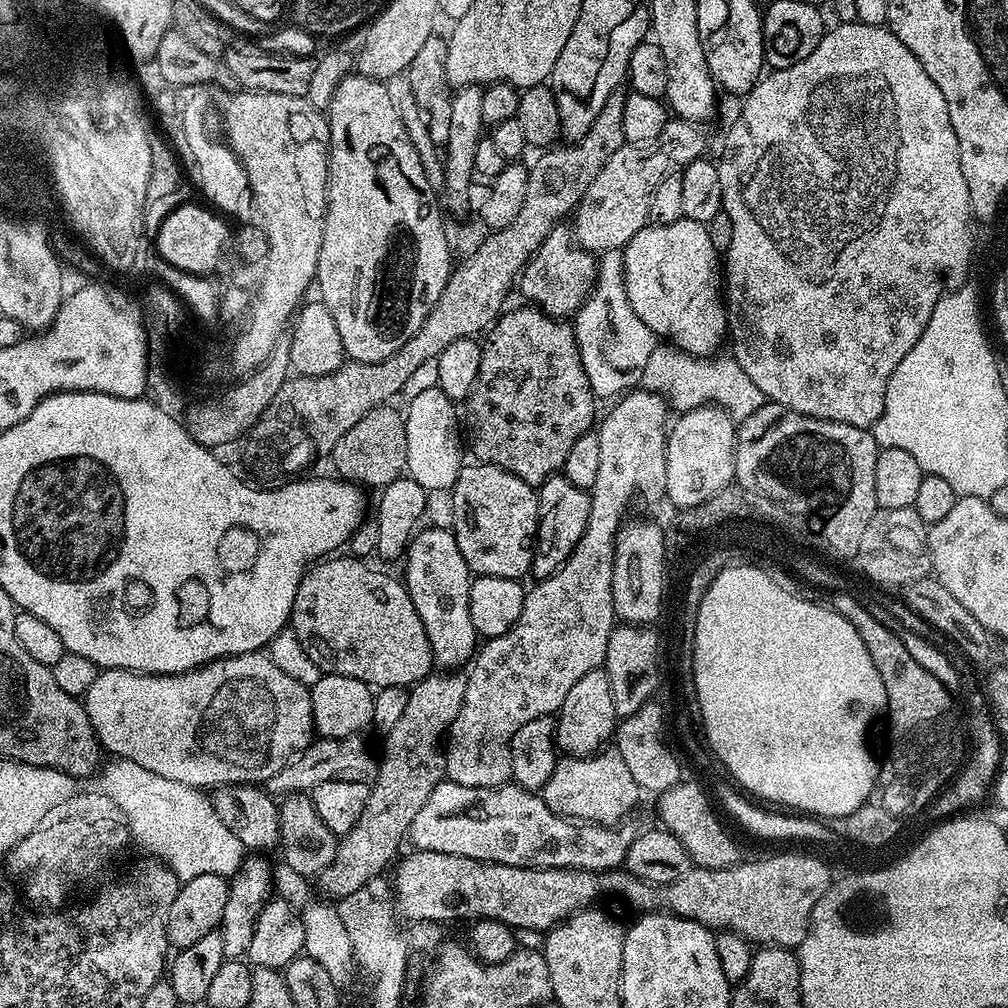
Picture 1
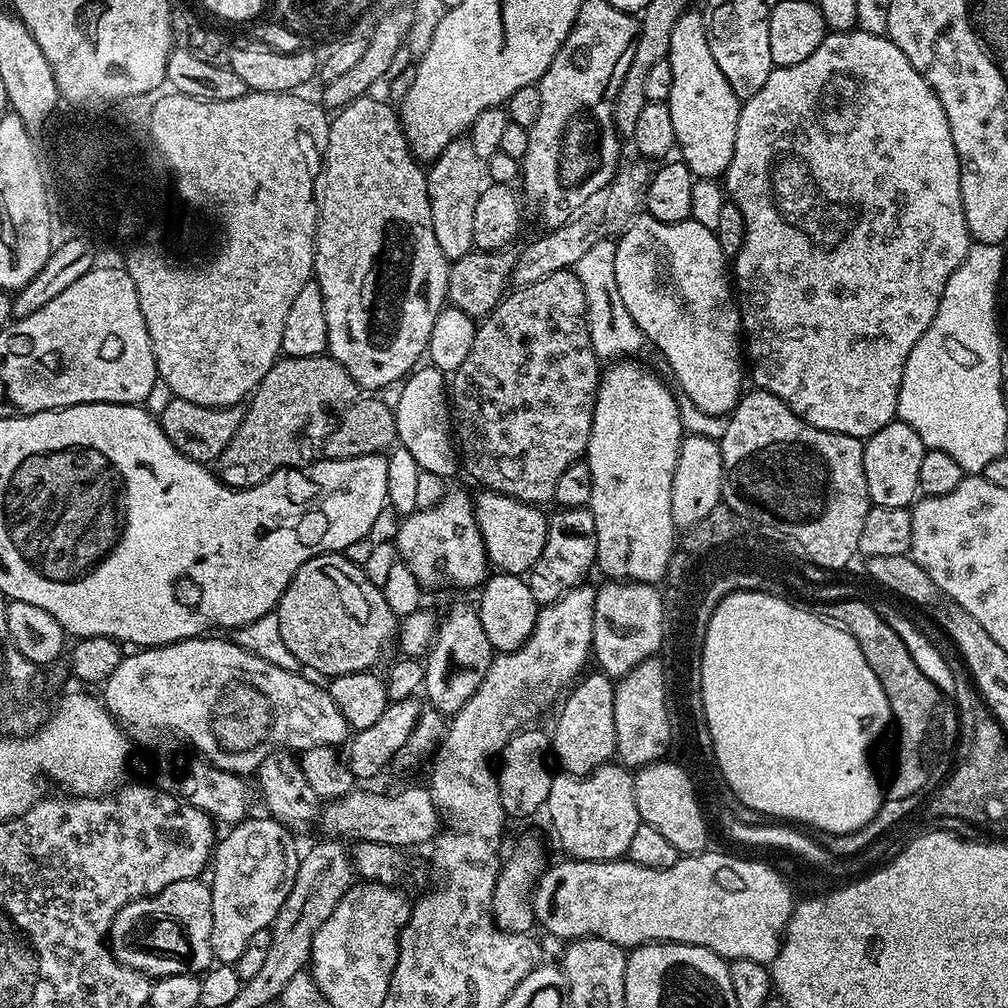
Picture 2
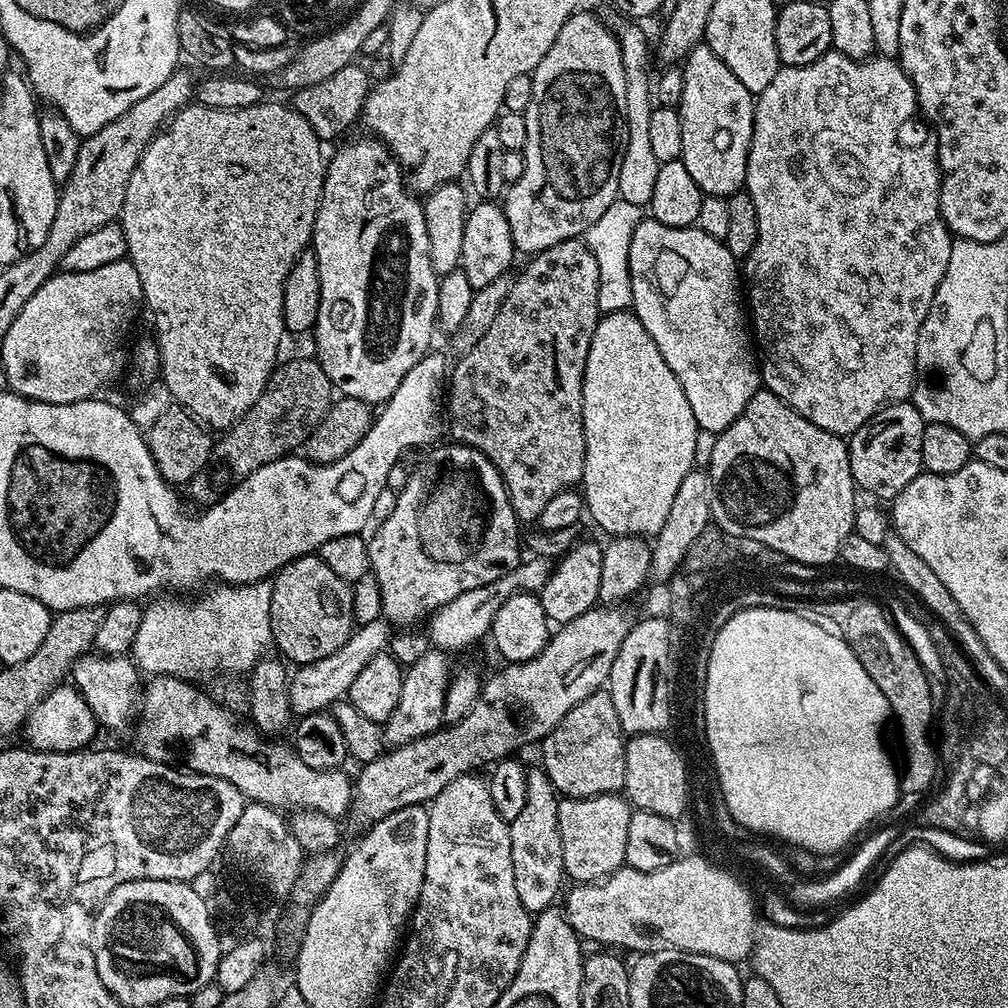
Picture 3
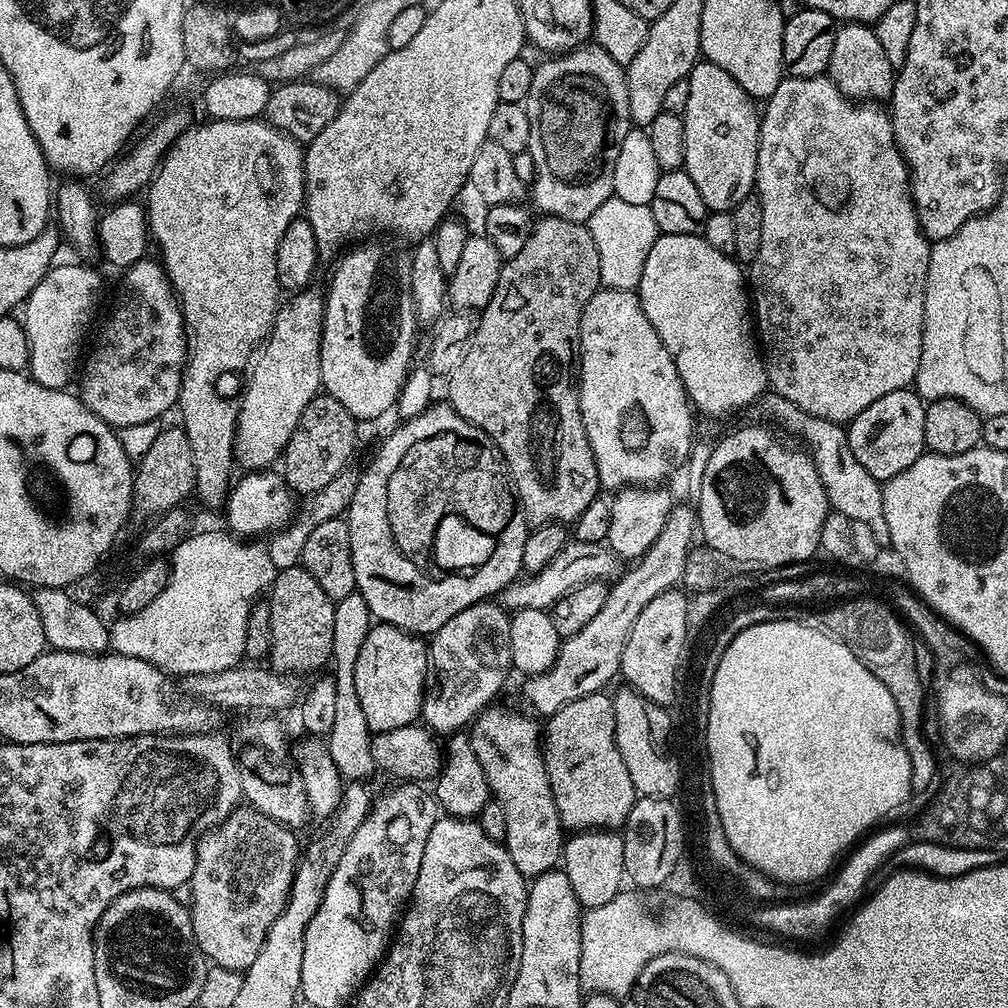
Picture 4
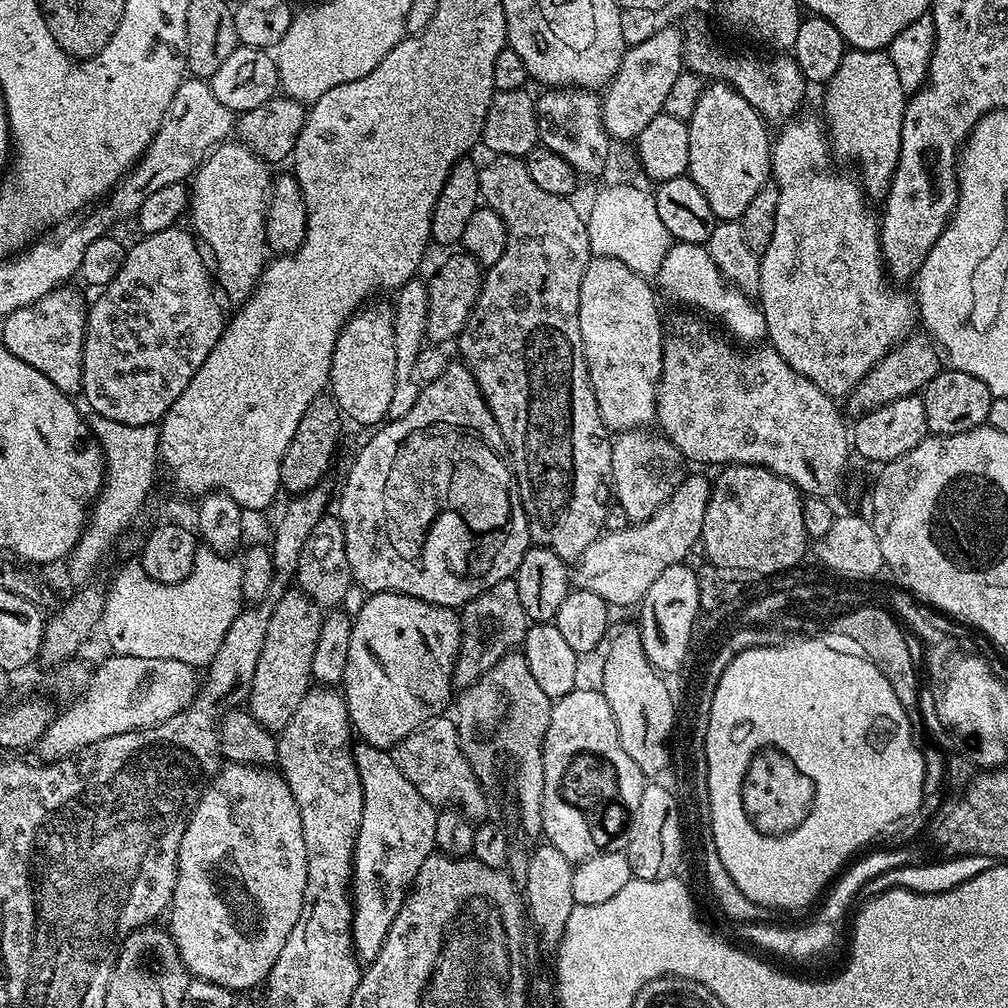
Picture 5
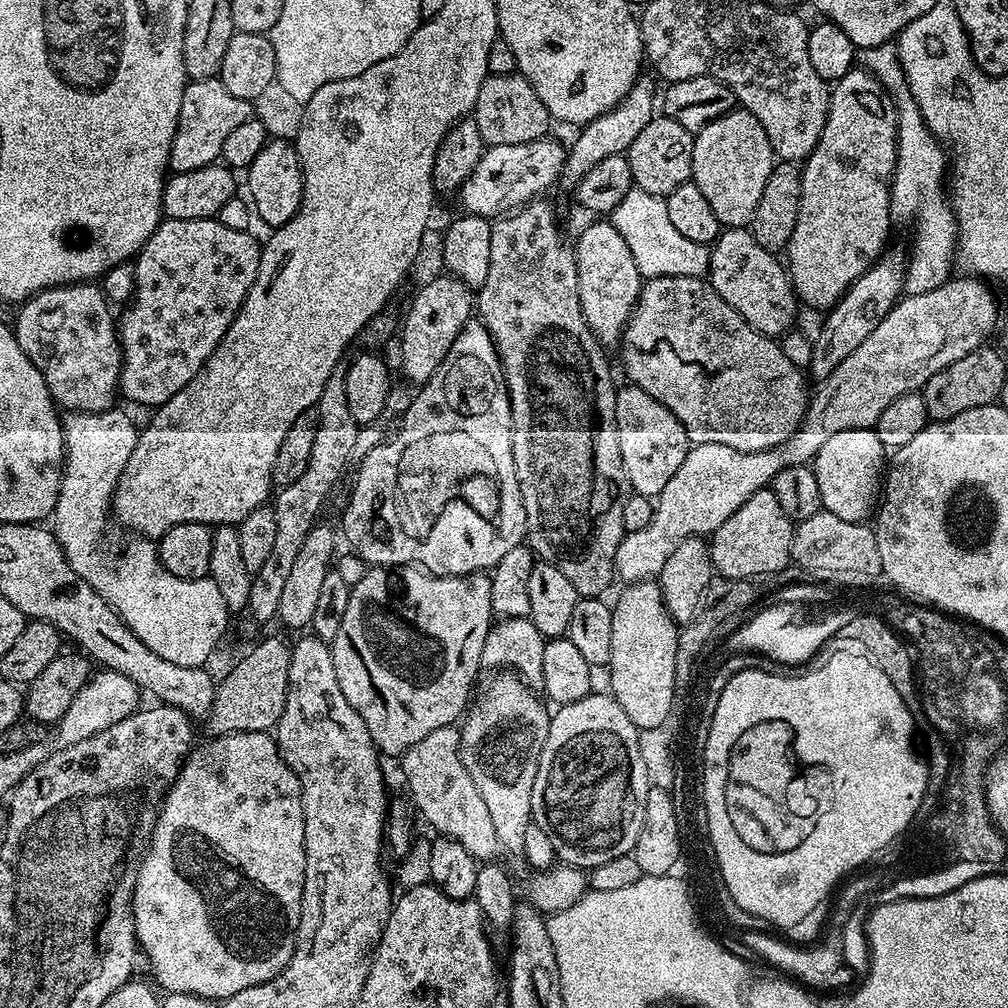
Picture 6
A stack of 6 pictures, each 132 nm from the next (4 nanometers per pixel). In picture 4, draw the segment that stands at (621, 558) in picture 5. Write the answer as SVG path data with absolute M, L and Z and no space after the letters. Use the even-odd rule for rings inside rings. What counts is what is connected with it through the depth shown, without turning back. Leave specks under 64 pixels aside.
M573 539L562 550L558 550L558 554L554 554L554 558L550 558L550 562L542 566L542 570L517 578L506 585L502 593L502 603L512 612L523 608L551 610L566 594L586 582L611 581L617 575L616 564L618 565L618 557L611 548L604 544L591 544Z

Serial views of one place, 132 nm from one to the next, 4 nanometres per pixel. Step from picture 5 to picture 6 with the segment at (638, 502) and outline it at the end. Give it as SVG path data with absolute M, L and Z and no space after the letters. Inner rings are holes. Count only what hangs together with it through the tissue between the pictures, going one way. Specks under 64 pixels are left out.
M635 386L617 387L616 390L616 429L618 430L618 446L622 450L622 466L628 475L629 489L635 495L655 498L660 495L660 491L678 474L678 466L682 466L682 458L686 458L690 447L690 441L682 422L658 402L658 398L650 398L646 390Z

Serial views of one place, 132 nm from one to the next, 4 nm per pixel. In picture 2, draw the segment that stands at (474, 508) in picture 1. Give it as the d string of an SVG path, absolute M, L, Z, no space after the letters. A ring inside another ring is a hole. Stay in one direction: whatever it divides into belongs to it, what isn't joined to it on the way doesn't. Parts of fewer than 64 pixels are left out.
M484 490L474 500L476 525L484 539L484 549L488 563L500 572L509 572L511 576L524 576L538 562L542 546L546 546L548 516L537 505L523 504L521 500L510 498L501 492Z

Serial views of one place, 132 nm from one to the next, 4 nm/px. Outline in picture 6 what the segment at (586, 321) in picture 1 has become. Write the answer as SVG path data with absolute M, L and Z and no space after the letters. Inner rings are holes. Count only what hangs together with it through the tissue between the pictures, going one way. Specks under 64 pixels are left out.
M633 186L622 198L621 204L610 213L610 222L618 234L622 234L622 242L630 246L630 254L634 254L634 266L638 266L641 277L703 277L707 273L709 245L690 242L690 238L682 238L682 234L678 234L666 214L665 197L651 196L646 194L646 190Z

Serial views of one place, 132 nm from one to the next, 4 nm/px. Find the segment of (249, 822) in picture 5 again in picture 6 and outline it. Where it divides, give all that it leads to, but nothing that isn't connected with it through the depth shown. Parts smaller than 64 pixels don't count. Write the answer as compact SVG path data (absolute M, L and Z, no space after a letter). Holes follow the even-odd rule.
M228 732L209 739L209 744L193 747L180 767L175 782L164 793L152 839L136 869L136 888L132 892L132 917L136 923L136 943L139 951L148 955L148 964L156 975L155 983L165 993L198 994L217 1002L228 1000L250 986L265 984L276 977L290 962L296 949L296 931L300 925L300 903L306 882L306 846L304 845L304 815L302 790L294 770L286 766L276 749L276 737L268 732Z

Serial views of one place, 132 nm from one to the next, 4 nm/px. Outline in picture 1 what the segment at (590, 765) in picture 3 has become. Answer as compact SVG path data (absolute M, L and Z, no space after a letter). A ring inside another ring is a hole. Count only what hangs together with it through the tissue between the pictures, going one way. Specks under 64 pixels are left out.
M603 667L593 672L582 674L570 694L566 694L566 702L562 702L556 722L556 746L564 756L594 756L605 747L604 744L613 739L618 717L614 710L614 698L610 690L610 678Z

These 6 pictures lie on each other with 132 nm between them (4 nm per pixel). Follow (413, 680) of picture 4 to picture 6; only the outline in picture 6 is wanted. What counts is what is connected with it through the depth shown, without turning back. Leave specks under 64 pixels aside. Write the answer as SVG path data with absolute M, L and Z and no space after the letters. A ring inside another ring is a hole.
M372 566L365 571L357 584L351 585L350 602L346 602L346 614L342 614L342 627L330 641L334 658L334 674L338 674L338 686L342 686L342 694L346 694L346 702L350 702L354 710L358 710L358 718L366 722L366 730L370 730L370 738L385 757L403 757L404 752L410 750L410 746L422 742L426 734L434 730L442 730L442 726L447 724L455 725L465 715L474 696L472 683L475 682L476 675L481 675L482 672L480 666L482 646L486 642L486 634L492 628L493 623L492 577L484 572L471 572L468 576L434 576L419 566L393 566L391 568Z

